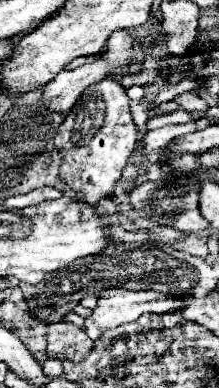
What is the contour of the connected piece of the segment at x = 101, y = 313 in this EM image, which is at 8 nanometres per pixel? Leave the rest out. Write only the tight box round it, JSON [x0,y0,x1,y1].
[85,288,185,336]

